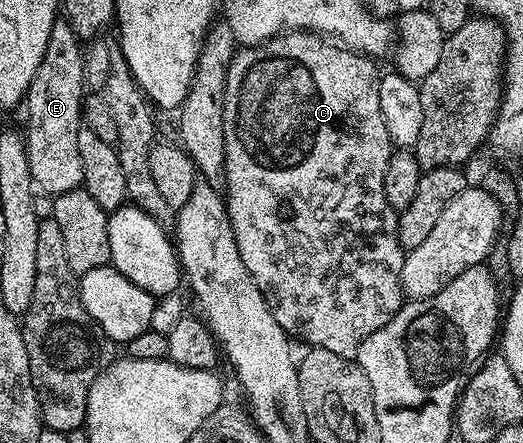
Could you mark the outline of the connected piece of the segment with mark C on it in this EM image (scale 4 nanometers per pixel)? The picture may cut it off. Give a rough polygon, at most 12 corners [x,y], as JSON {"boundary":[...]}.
{"boundary":[[239,49],[226,211],[276,324],[404,305],[373,57]]}

